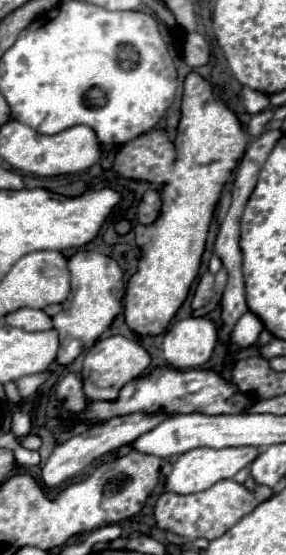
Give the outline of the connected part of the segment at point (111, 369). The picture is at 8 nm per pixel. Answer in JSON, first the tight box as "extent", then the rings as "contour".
{"extent":[81,335,151,401],"contour":[[[111,335],[105,339],[99,339],[85,355],[83,359],[83,369],[81,369],[81,379],[83,379],[83,391],[89,399],[101,399],[101,401],[111,401],[117,399],[119,389],[129,383],[131,379],[139,377],[147,367],[151,359],[149,353],[135,343],[133,339],[121,337],[121,335]]]}

